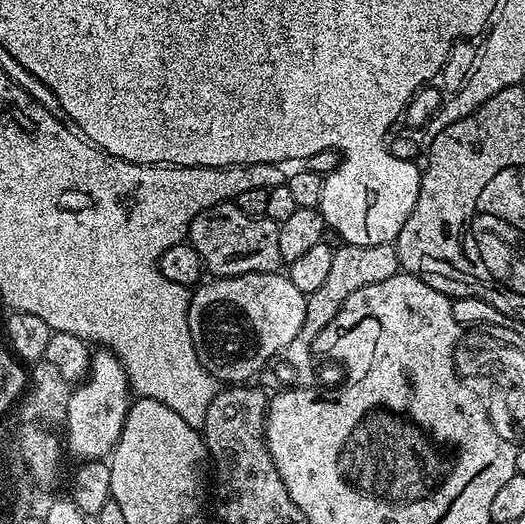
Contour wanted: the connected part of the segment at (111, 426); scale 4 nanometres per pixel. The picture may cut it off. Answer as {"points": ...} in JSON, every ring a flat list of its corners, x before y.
{"points":[[97,348,91,354,88,362,88,375,80,385,80,393,76,393,76,397,72,397,72,405,68,405,68,437,72,437,71,448,77,456,77,462,98,461,107,458,111,454,122,435,122,427,126,423,129,404,130,390,124,365,108,349]]}

